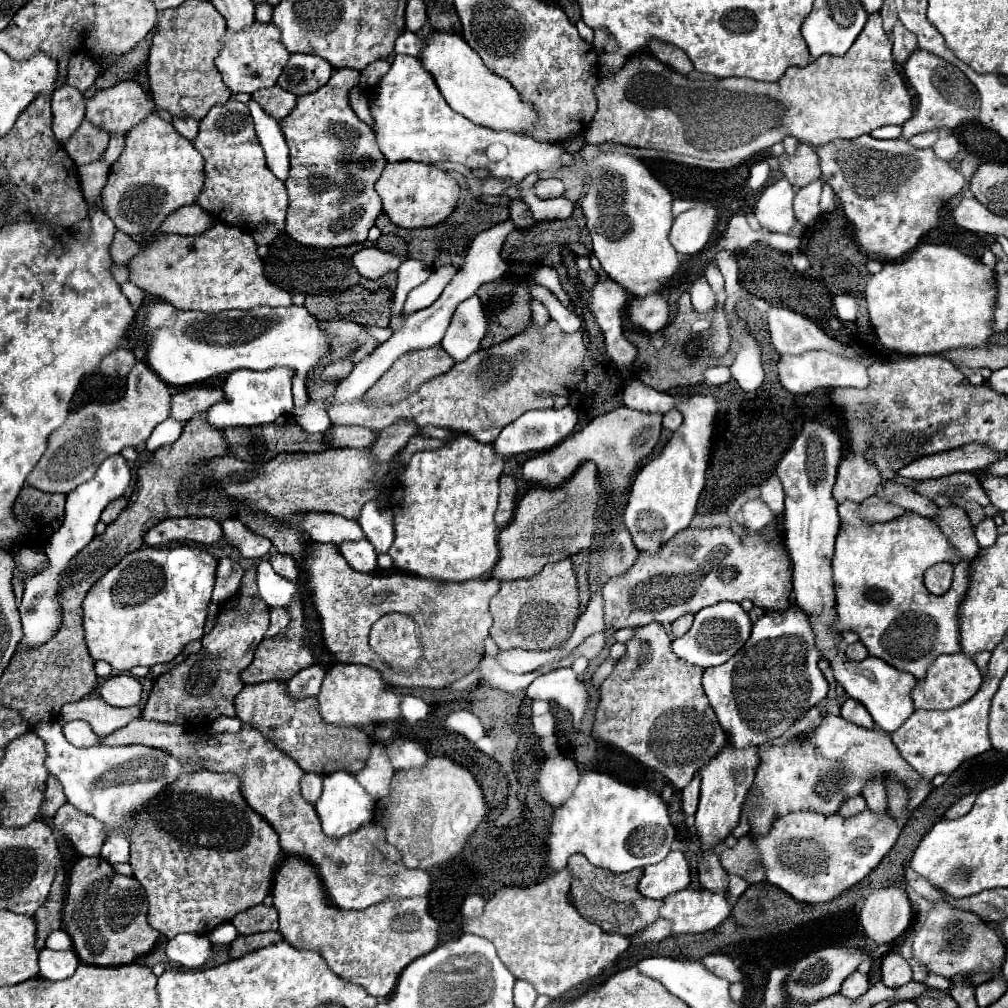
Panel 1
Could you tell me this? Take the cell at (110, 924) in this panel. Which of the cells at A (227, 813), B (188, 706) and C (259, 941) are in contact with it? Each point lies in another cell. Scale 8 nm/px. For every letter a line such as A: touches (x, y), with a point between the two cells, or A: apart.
A: touches (147, 905)
B: apart
C: apart

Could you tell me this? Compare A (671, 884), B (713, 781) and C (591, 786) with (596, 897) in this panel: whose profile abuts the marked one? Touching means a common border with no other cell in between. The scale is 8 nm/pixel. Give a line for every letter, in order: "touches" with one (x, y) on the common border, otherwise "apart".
A: touches (642, 894)
B: apart
C: touches (598, 866)

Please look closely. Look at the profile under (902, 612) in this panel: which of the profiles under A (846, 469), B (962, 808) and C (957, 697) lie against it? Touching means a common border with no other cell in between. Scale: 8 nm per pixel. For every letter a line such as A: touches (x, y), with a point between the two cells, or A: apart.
A: touches (850, 501)
B: apart
C: touches (934, 660)

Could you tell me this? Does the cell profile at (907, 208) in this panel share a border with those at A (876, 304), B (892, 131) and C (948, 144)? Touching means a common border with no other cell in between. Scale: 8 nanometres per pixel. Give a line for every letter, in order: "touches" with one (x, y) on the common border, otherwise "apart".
A: touches (901, 257)
B: touches (884, 139)
C: touches (938, 156)

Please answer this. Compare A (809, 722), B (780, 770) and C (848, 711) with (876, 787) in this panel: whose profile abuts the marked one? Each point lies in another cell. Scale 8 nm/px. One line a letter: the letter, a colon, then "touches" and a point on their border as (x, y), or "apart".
A: apart
B: touches (871, 781)
C: apart

